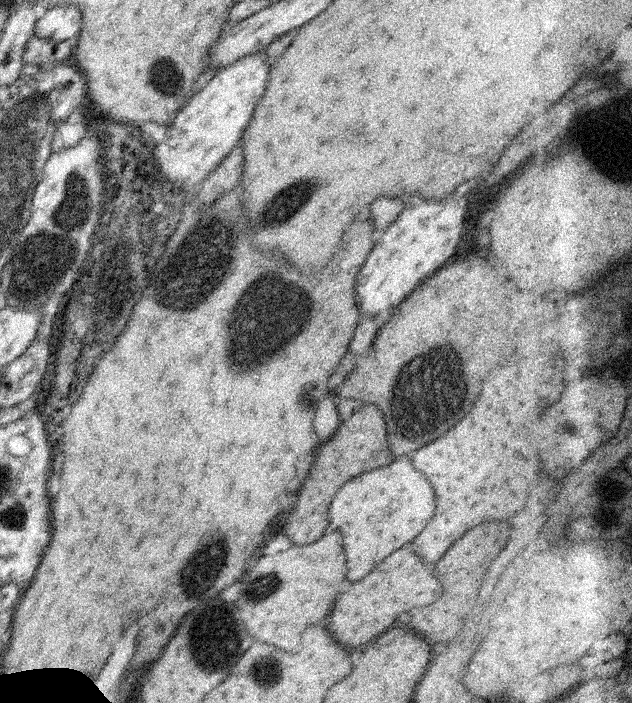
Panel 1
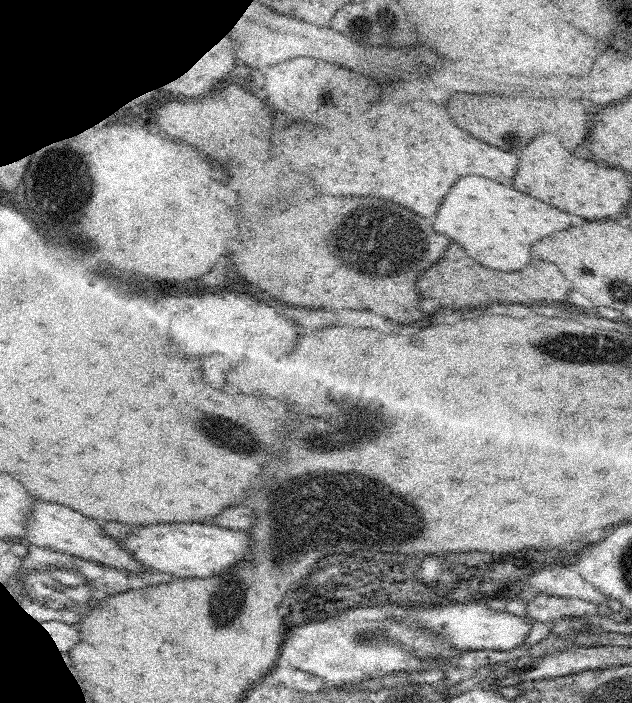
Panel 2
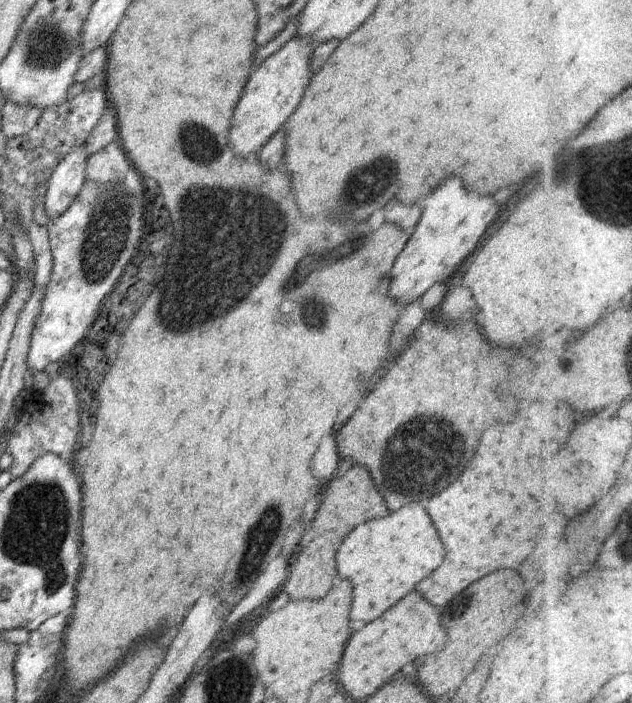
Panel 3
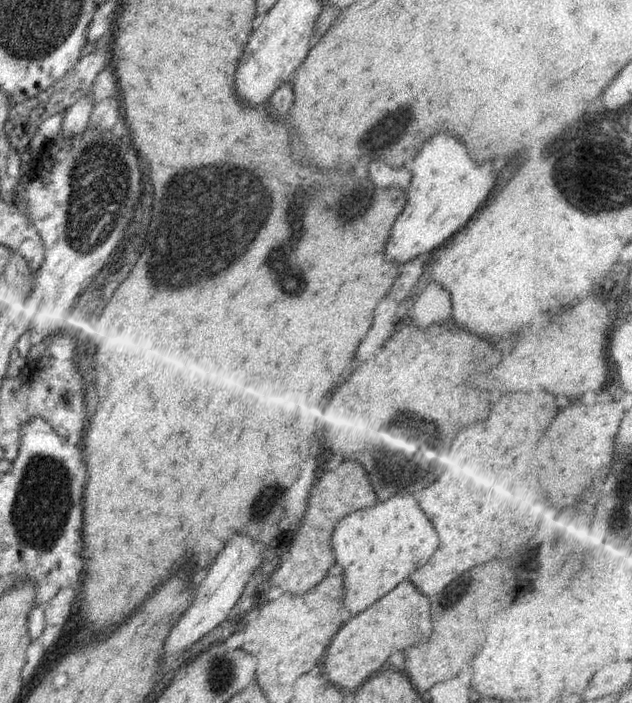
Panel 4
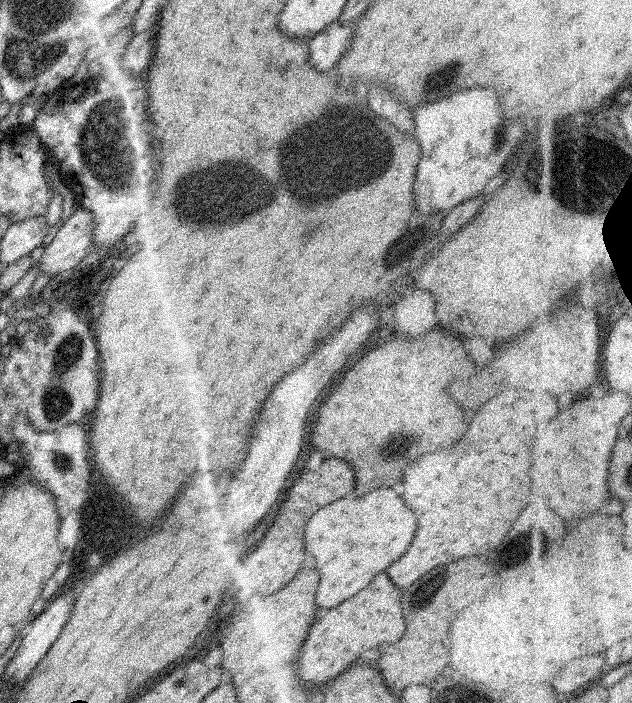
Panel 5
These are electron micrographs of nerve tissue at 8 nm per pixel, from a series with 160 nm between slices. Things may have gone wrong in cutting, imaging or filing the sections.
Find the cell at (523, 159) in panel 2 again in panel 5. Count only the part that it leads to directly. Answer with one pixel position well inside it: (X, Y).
(374, 617)

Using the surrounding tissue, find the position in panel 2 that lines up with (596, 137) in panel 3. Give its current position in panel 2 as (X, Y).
(29, 240)

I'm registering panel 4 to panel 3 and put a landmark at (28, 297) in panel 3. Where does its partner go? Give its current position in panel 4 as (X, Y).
(15, 276)

